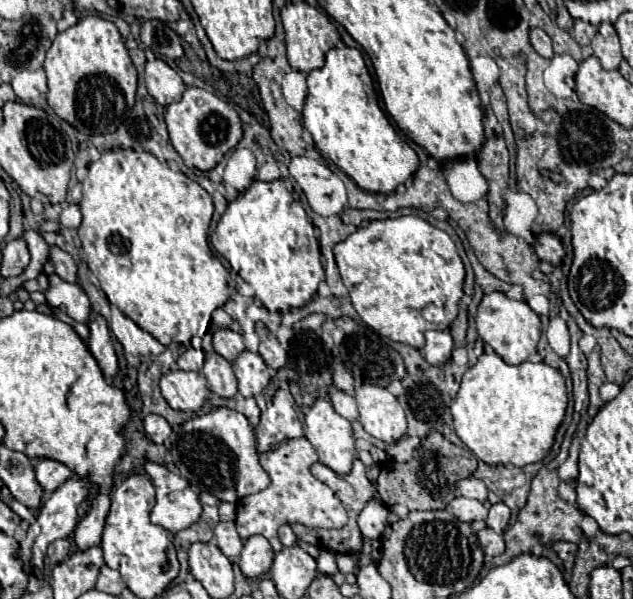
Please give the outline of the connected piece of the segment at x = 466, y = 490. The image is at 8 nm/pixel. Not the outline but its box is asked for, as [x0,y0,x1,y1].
[457,478,487,502]

